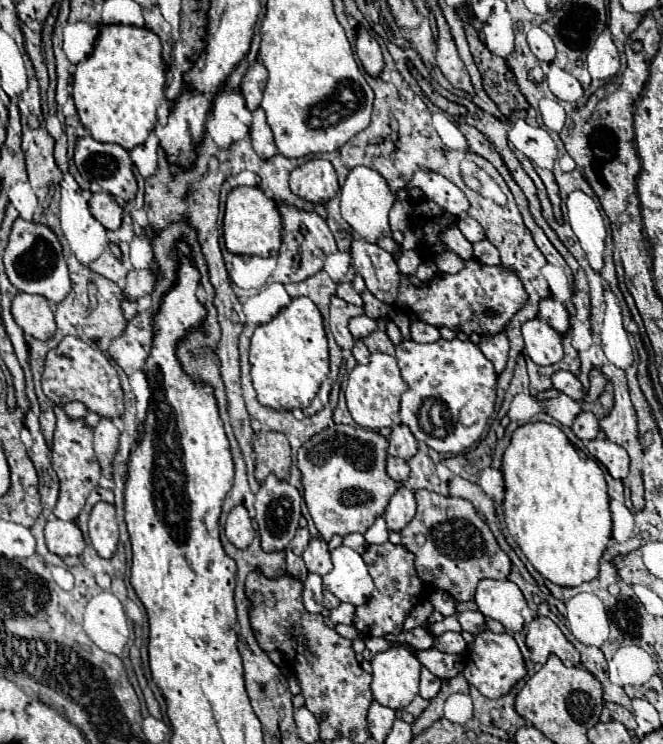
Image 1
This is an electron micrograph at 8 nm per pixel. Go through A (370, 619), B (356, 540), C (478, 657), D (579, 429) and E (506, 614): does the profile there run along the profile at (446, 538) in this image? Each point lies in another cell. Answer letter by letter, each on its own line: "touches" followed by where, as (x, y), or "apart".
A: touches (414, 565)
B: apart
C: apart
D: apart
E: touches (487, 578)

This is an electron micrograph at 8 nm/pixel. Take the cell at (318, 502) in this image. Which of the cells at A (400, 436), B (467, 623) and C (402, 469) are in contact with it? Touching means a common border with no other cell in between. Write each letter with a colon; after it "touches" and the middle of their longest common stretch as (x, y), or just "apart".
A: touches (388, 446)
B: apart
C: touches (388, 473)

